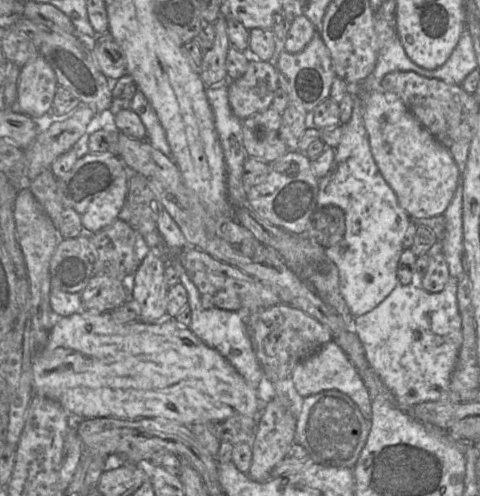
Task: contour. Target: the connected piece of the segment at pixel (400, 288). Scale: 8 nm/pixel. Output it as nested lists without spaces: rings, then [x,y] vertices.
[[[450,276],[444,289],[437,293],[424,290],[419,282],[398,284],[393,291],[373,310],[354,317],[352,329],[358,335],[370,367],[394,395],[402,409],[429,401],[461,402],[450,390],[450,381],[462,344],[462,322],[458,310],[458,279]]]

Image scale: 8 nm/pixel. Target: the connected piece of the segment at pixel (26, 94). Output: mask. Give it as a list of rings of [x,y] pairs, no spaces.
[[[43,56],[20,67],[16,106],[19,111],[38,118],[51,111],[58,82],[54,71]]]

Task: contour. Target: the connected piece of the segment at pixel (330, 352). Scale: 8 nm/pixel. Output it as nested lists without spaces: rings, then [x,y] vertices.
[[[331,340],[299,362],[293,369],[291,377],[296,391],[303,398],[326,390],[339,390],[353,400],[366,420],[371,421],[371,398],[368,390],[348,356],[335,341]]]

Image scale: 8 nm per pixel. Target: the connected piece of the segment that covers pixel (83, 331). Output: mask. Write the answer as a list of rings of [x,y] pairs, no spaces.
[[[86,310],[61,318],[52,328],[45,348],[40,354],[34,355],[32,373],[35,395],[45,396],[58,402],[75,419],[117,417],[127,420],[139,420],[142,418],[166,418],[190,426],[196,423],[222,423],[231,416],[241,414],[257,418],[257,421],[259,421],[257,389],[249,386],[245,379],[218,351],[207,346],[189,327],[182,326],[174,319],[169,314],[165,314],[154,324],[144,323],[141,320],[122,323],[115,320],[110,312],[93,313]]]

